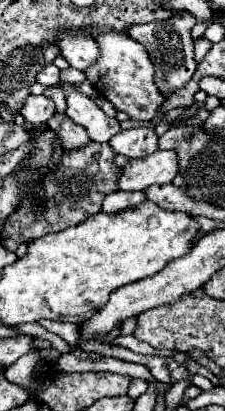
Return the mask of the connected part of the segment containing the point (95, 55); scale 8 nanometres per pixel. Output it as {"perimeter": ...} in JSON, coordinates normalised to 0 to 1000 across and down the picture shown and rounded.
{"perimeter":[[[280,80],[280,85],[253,90],[253,105],[271,114],[280,139],[333,168],[378,173],[387,163],[422,158],[422,148],[440,144],[440,109],[413,95],[378,90],[378,85]]]}

